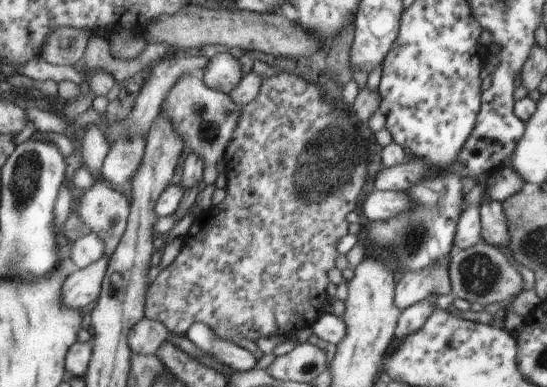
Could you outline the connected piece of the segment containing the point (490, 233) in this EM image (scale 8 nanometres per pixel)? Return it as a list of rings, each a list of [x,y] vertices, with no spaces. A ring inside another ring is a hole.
[[[485,200],[481,203],[481,207],[479,208],[482,225],[482,241],[497,248],[509,248],[512,239],[502,203]]]

